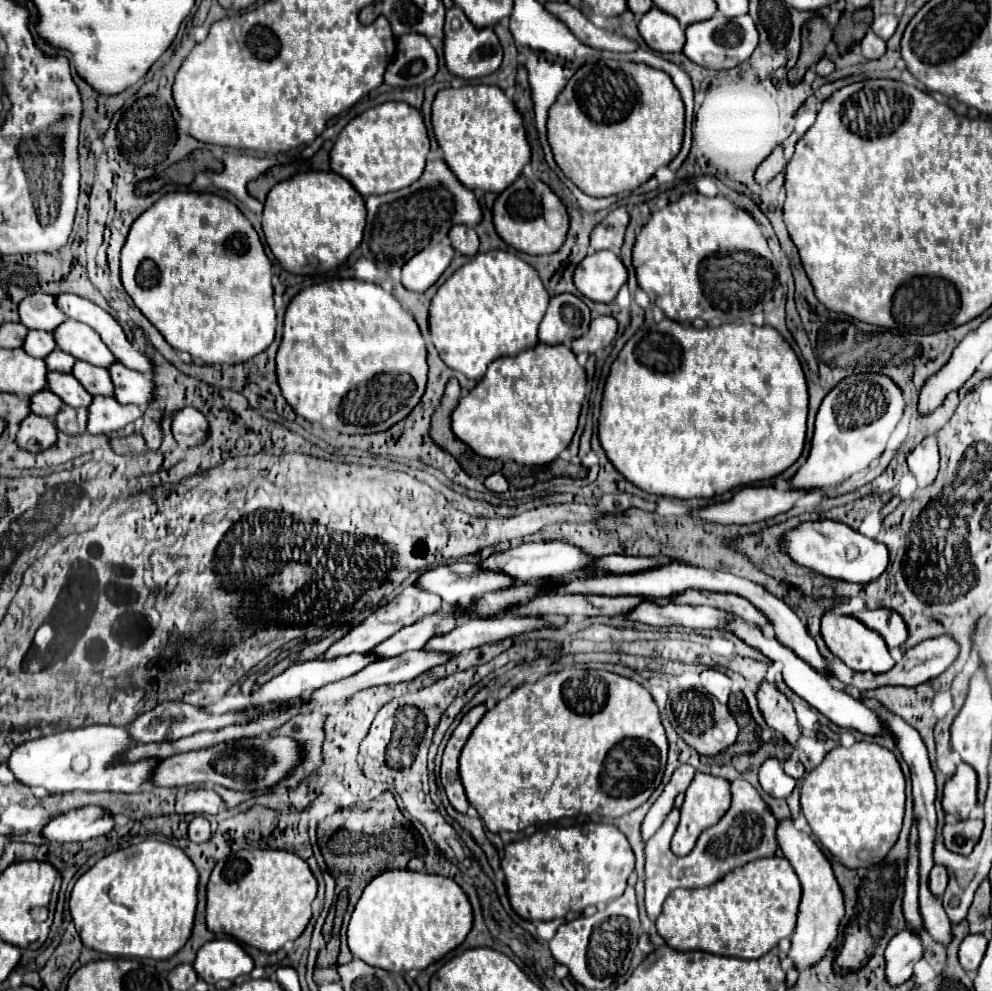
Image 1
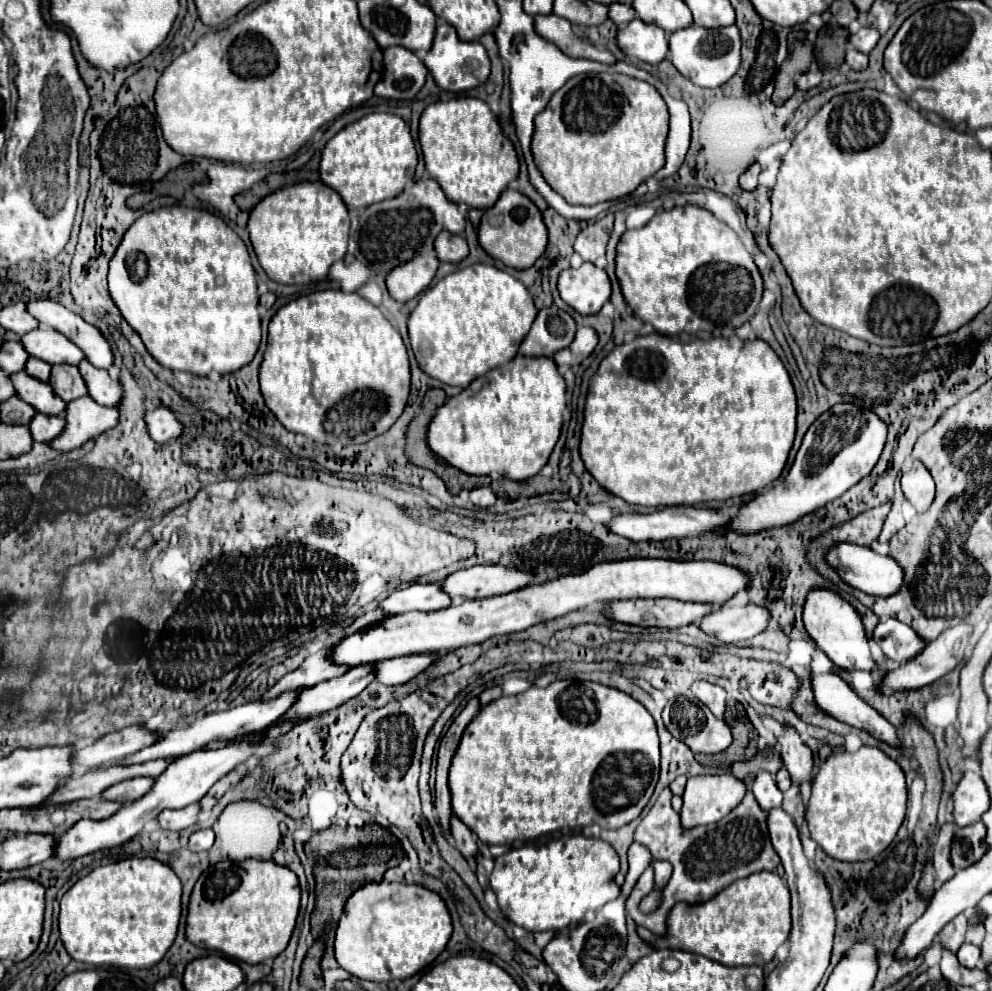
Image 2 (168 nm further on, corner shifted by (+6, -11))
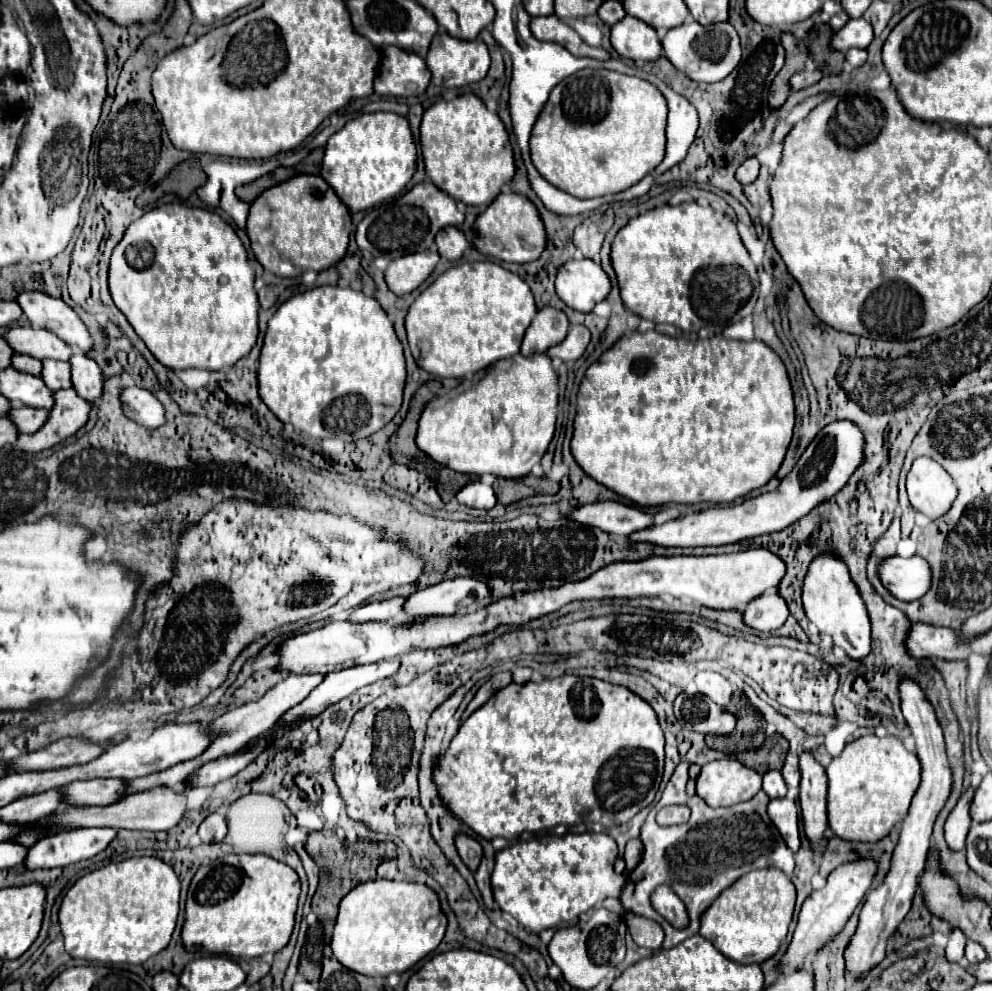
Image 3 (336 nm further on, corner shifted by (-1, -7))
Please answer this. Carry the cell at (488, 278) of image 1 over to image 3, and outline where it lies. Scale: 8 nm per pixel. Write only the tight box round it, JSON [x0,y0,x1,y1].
[405,261,537,377]

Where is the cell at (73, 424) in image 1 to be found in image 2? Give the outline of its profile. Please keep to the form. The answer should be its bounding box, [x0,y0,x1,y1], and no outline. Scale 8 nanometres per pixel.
[28,413,64,443]

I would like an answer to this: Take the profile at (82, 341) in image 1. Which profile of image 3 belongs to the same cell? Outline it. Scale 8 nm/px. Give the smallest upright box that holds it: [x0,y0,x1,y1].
[3,327,73,361]

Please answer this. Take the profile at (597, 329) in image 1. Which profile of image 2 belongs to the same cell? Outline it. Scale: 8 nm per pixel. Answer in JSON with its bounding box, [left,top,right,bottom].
[552,327,598,365]

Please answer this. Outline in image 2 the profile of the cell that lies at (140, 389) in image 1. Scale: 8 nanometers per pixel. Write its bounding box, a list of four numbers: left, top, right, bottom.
[78,359,122,407]

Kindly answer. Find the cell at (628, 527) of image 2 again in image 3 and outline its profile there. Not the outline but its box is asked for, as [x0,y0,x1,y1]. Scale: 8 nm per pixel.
[571,501,653,537]

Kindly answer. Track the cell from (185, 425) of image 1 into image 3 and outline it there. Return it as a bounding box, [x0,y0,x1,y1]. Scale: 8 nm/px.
[121,381,165,429]

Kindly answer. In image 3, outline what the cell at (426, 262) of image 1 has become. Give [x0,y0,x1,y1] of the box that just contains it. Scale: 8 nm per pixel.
[385,249,439,295]

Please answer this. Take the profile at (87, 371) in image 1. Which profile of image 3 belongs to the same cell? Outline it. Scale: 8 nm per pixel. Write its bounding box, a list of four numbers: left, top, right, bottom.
[41,359,73,391]

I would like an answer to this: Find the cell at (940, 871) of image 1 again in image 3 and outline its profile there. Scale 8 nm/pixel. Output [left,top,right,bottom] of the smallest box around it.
[945,787,973,851]

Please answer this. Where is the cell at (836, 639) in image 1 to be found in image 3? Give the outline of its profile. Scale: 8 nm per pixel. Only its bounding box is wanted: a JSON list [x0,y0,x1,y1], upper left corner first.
[803,555,871,661]

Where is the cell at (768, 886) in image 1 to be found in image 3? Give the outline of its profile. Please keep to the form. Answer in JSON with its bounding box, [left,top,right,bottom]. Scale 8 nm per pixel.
[699,869,795,965]

